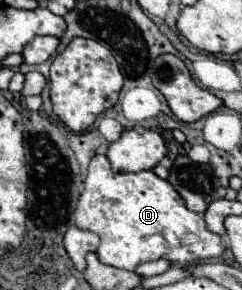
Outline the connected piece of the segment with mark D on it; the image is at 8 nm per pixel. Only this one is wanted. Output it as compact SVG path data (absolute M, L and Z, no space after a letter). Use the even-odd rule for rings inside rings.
M95 155L89 165L89 173L85 179L85 189L79 197L75 211L75 225L79 229L87 229L99 235L101 245L97 249L97 257L101 263L135 271L139 263L167 259L171 263L197 263L211 257L221 257L225 245L219 235L211 233L203 221L203 213L191 213L173 185L165 179L159 179L153 171L137 171L137 173L113 173L105 155Z

